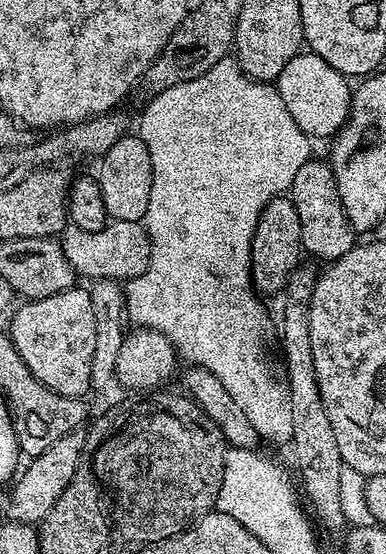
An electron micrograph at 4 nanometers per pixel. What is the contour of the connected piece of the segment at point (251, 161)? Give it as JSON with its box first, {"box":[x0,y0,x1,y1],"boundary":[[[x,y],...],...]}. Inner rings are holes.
{"box":[124,56,313,443],"boundary":[[[229,56],[218,60],[210,72],[198,76],[198,80],[186,80],[186,84],[174,84],[174,88],[166,88],[157,98],[147,103],[144,115],[140,118],[140,130],[138,137],[144,141],[150,152],[150,164],[152,165],[152,183],[150,184],[150,204],[146,208],[146,216],[142,225],[150,236],[152,255],[148,261],[146,272],[142,272],[136,278],[127,279],[124,286],[124,299],[128,302],[128,317],[137,327],[157,330],[162,336],[166,336],[172,342],[177,355],[184,358],[193,367],[209,370],[218,380],[222,380],[222,388],[238,400],[238,408],[246,412],[246,416],[255,424],[259,437],[268,442],[291,443],[294,436],[294,416],[288,403],[288,388],[283,381],[280,382],[272,375],[272,366],[264,355],[264,306],[261,295],[252,284],[252,241],[254,232],[260,223],[262,212],[266,204],[272,198],[287,195],[294,184],[294,175],[302,164],[313,157],[313,143],[308,135],[294,124],[294,116],[286,112],[286,104],[282,104],[282,96],[276,90],[275,85],[267,82],[256,82],[249,78],[241,68],[235,57]]]}

